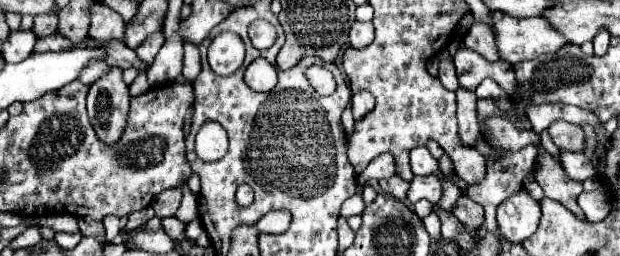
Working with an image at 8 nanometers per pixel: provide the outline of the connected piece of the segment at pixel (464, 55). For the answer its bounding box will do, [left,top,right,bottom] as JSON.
[453,44,513,92]

